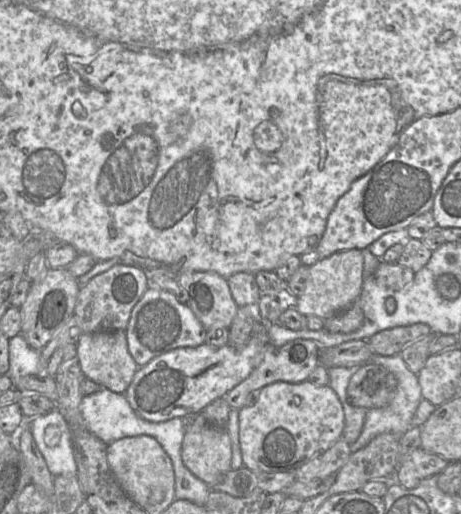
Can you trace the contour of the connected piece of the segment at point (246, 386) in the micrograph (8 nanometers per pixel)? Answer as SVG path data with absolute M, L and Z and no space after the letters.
M296 339L287 342L281 347L268 344L262 361L245 380L225 395L226 401L231 408L240 409L246 406L247 396L252 391L258 391L264 386L278 381L298 383L307 380L309 375L319 365L319 350L318 344L309 339Z

